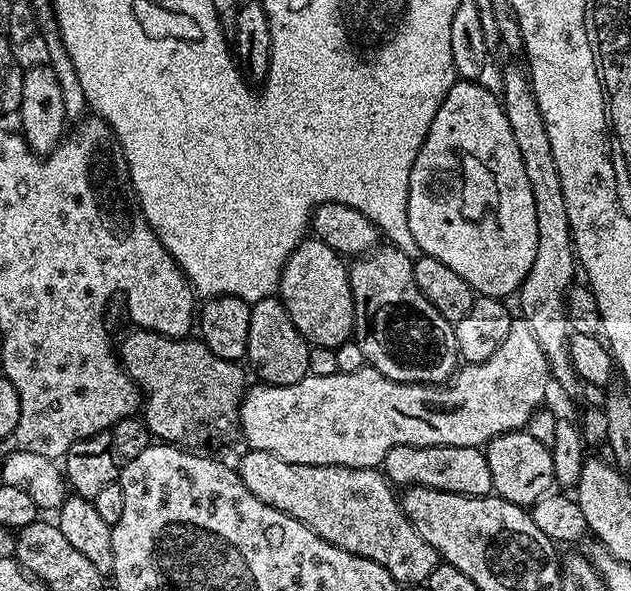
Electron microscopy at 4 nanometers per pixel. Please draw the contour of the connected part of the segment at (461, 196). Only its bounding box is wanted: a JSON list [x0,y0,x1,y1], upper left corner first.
[409,80,537,299]

